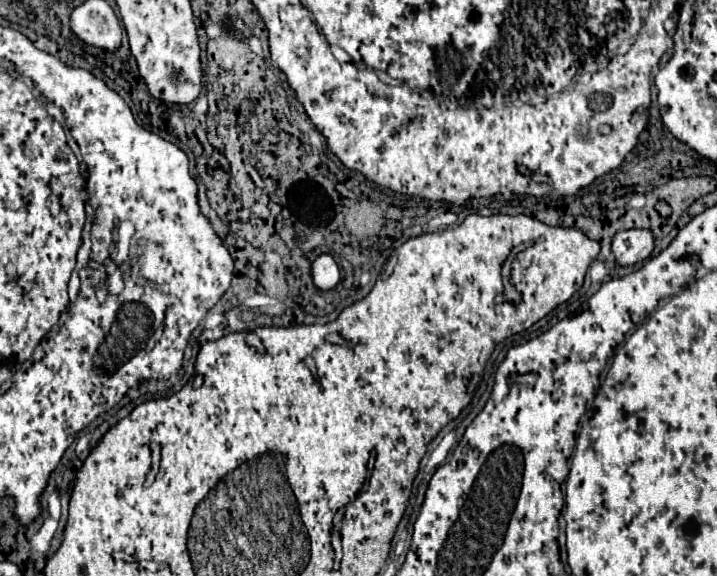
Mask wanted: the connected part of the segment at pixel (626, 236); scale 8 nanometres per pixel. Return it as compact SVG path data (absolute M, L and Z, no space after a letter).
M620 230L612 240L612 254L622 266L632 266L646 260L654 250L652 230Z

